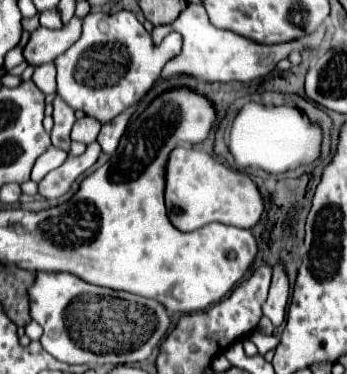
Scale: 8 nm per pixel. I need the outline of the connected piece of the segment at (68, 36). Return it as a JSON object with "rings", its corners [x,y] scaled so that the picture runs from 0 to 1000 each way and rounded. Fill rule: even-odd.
{"rings":[[[207,45],[207,56],[167,83],[110,72],[86,94],[86,110],[69,126],[75,168],[92,179],[110,179],[110,174],[156,163],[179,136],[190,136],[231,99],[236,59],[236,51]]]}

